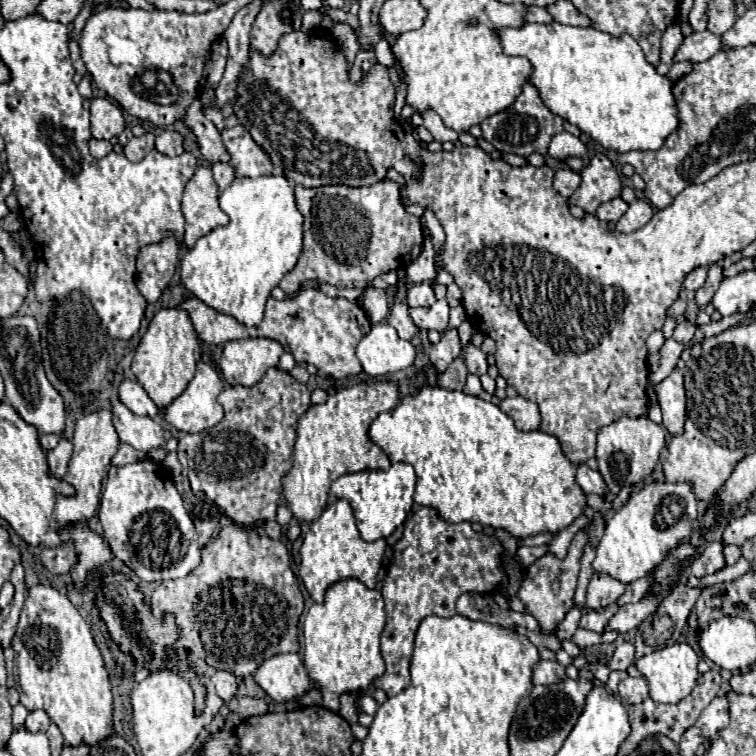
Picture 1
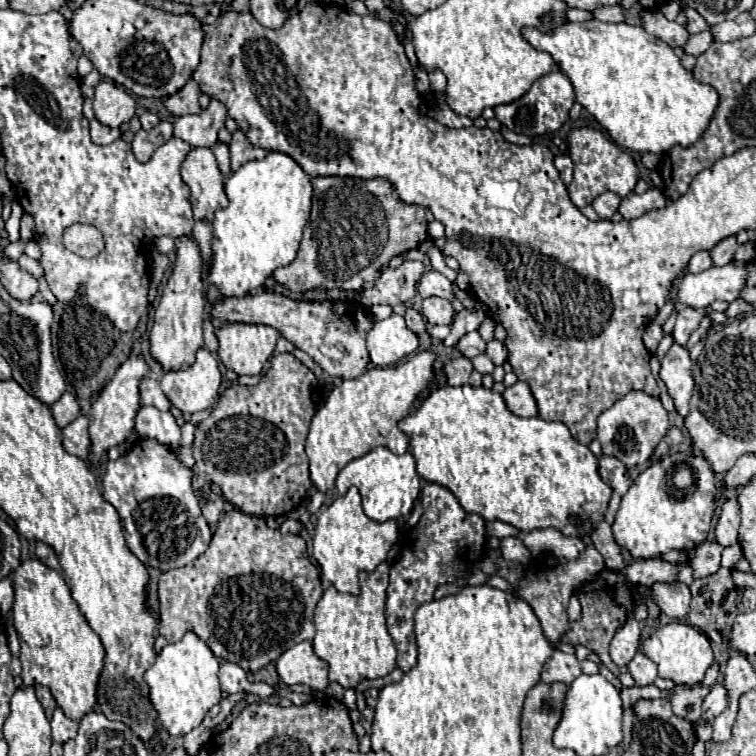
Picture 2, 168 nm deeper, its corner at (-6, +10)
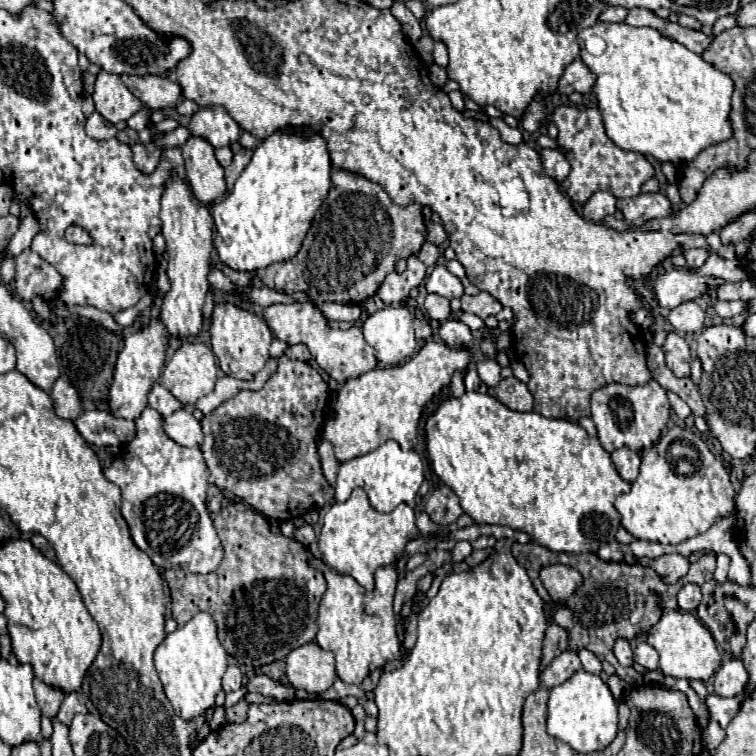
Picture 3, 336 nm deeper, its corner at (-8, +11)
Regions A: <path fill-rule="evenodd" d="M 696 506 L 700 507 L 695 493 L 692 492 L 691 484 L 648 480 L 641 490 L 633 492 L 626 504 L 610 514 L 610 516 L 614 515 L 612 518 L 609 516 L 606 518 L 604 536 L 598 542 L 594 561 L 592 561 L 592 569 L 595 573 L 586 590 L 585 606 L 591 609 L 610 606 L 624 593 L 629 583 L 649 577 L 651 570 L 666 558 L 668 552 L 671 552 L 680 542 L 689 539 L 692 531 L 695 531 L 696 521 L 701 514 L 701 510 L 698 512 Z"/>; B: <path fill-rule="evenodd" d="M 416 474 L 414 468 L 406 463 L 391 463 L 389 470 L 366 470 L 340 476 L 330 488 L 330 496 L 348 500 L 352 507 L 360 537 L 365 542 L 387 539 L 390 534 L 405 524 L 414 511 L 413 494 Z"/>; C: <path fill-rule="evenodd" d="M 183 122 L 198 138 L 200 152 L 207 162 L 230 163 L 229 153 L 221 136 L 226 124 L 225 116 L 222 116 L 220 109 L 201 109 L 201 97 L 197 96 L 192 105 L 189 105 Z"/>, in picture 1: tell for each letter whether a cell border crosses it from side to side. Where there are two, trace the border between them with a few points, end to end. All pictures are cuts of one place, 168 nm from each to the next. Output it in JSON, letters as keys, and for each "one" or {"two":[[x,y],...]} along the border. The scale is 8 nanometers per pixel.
{"A":{"two":[[595,573],[610,575],[626,585]]},"B":"one","C":{"two":[[203,109],[202,112],[221,132]]}}

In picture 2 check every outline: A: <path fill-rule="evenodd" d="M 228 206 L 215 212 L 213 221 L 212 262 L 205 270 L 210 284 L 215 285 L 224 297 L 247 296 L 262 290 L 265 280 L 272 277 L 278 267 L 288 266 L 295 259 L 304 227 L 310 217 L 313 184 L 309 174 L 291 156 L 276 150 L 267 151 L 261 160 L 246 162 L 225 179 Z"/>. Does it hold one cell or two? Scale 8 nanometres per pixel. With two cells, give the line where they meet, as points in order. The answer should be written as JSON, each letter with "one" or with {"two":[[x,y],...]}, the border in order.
{"A":"one"}

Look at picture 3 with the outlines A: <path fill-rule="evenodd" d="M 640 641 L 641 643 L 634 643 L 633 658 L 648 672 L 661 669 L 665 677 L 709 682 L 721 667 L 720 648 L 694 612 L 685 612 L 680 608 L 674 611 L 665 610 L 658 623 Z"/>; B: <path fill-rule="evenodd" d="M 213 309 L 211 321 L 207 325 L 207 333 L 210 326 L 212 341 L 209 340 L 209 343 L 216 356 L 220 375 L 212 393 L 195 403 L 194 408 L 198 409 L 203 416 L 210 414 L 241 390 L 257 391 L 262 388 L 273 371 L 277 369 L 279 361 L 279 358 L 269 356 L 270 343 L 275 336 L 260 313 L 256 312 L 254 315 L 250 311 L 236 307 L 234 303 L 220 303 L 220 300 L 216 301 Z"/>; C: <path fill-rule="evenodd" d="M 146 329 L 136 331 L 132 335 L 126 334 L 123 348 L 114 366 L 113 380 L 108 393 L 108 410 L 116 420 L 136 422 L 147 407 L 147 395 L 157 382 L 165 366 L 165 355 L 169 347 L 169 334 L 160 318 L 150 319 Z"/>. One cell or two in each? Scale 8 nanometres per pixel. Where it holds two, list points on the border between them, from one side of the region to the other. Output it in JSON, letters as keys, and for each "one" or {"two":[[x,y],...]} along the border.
{"A":{"two":[[643,639],[656,651],[659,668]]},"B":{"two":[[269,356],[263,367],[252,378],[241,379],[229,374],[220,373]]},"C":"one"}

